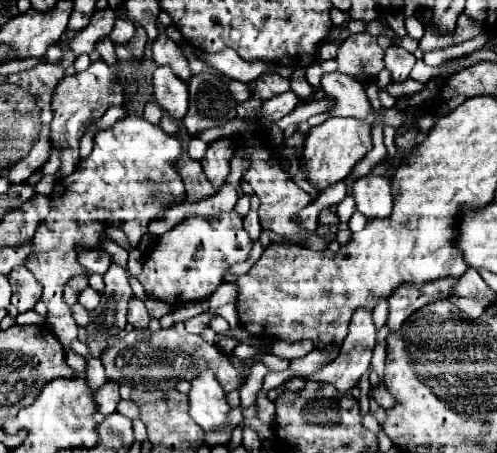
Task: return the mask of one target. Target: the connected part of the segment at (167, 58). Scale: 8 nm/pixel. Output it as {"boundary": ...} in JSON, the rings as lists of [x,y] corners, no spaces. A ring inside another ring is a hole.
{"boundary":[[[157,21],[157,31],[159,31],[159,37],[153,43],[153,59],[155,59],[155,63],[157,65],[169,65],[175,71],[175,75],[181,77],[183,81],[191,79],[187,59],[183,57],[177,43],[169,41],[169,37],[165,35],[165,25],[161,25],[159,21]]]}

